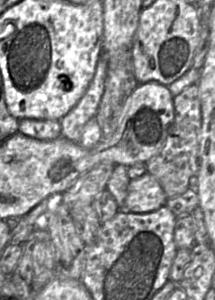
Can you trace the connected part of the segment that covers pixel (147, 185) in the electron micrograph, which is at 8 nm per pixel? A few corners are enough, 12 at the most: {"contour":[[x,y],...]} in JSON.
{"contour":[[146,172],[130,180],[123,208],[148,213],[164,206],[167,196]]}

